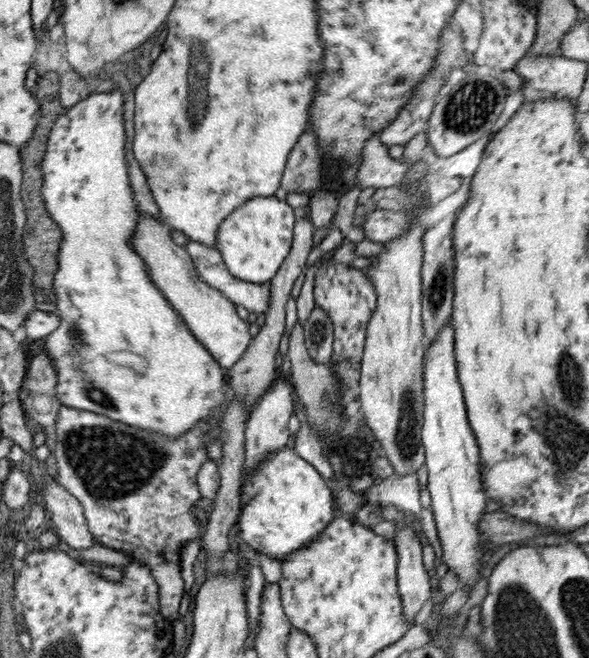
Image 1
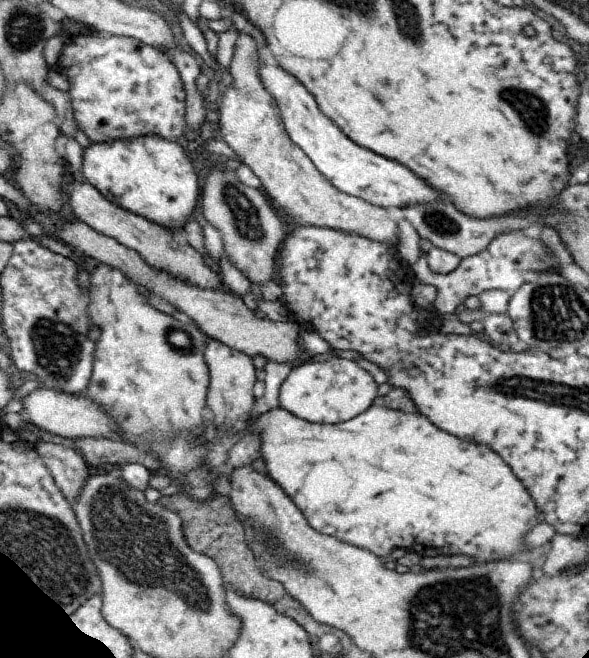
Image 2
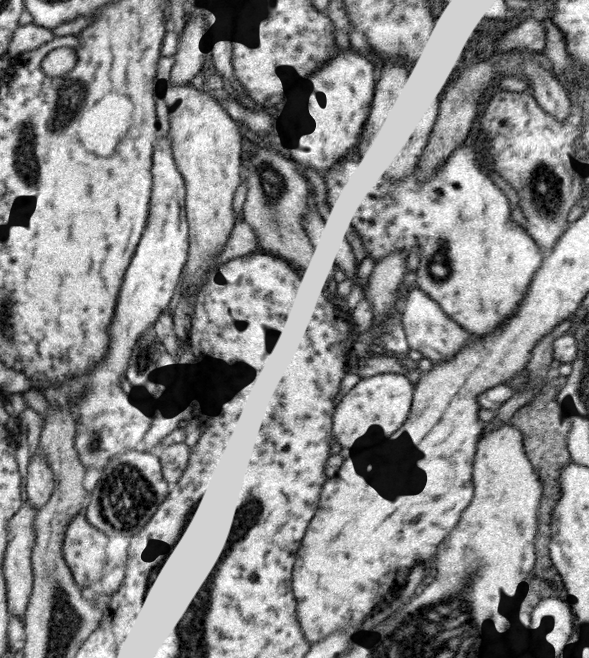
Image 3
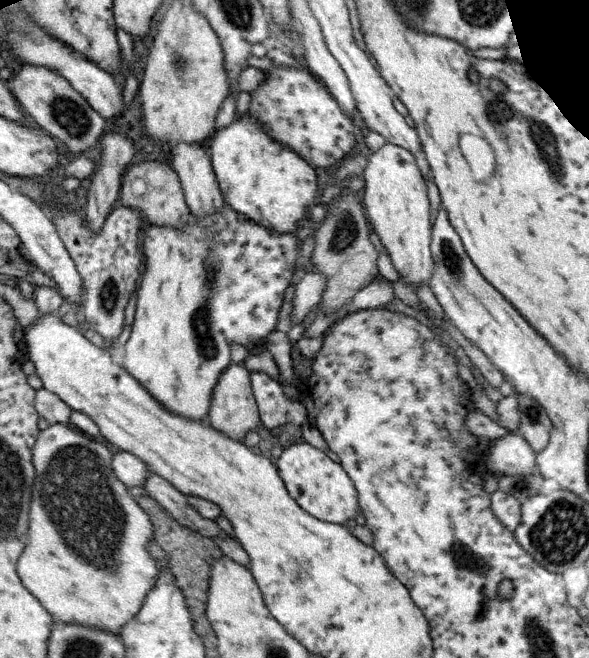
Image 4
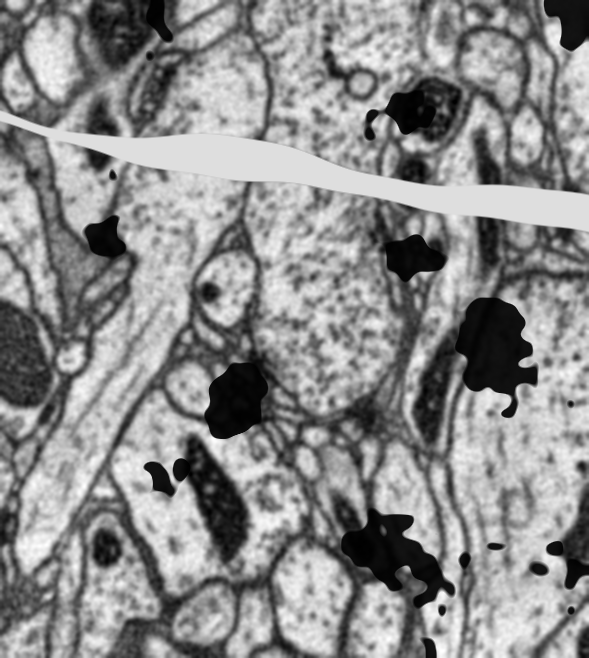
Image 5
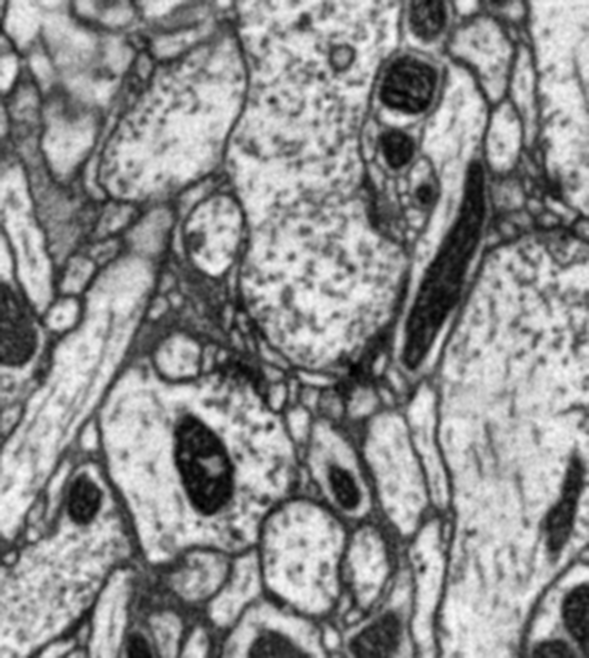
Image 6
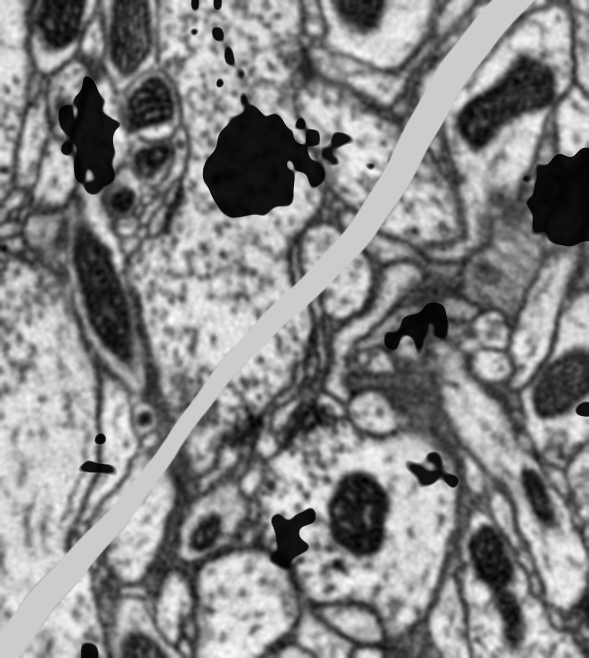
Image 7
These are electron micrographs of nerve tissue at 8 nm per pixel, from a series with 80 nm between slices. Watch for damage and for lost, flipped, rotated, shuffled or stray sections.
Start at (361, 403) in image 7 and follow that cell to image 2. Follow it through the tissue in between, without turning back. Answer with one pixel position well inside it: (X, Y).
(230, 397)

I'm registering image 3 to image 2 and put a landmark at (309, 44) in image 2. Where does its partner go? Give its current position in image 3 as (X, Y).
(116, 134)

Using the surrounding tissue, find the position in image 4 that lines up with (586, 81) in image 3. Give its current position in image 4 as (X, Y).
(60, 223)

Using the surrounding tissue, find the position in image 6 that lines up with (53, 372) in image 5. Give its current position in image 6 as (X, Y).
(35, 333)

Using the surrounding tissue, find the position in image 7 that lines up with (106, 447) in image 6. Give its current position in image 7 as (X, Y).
(458, 497)

